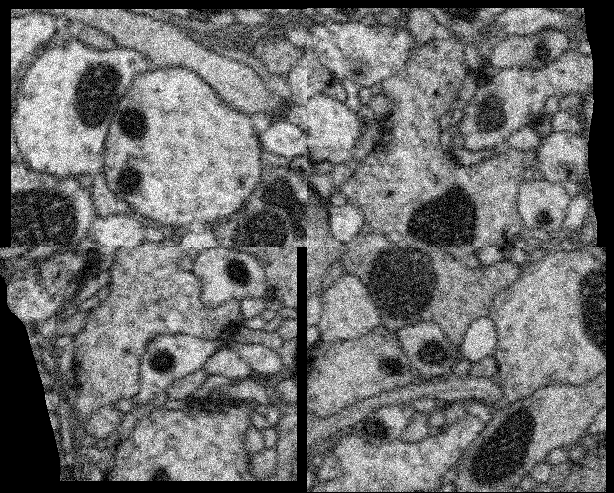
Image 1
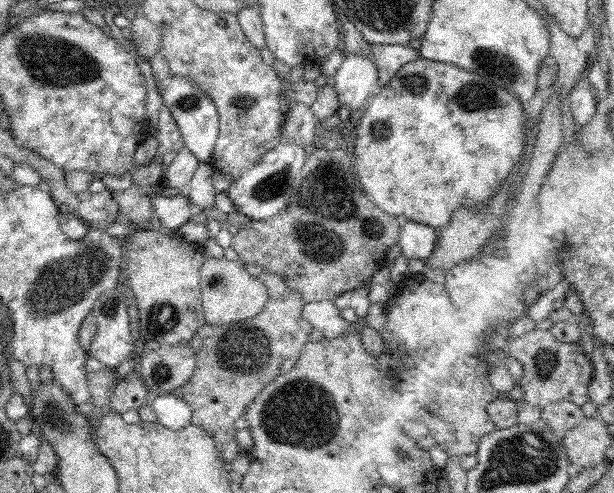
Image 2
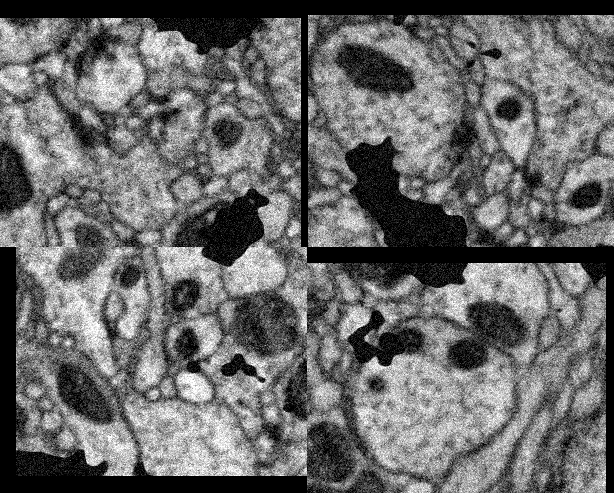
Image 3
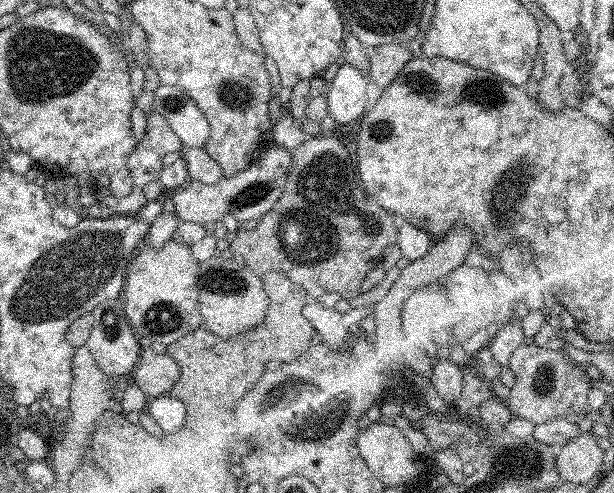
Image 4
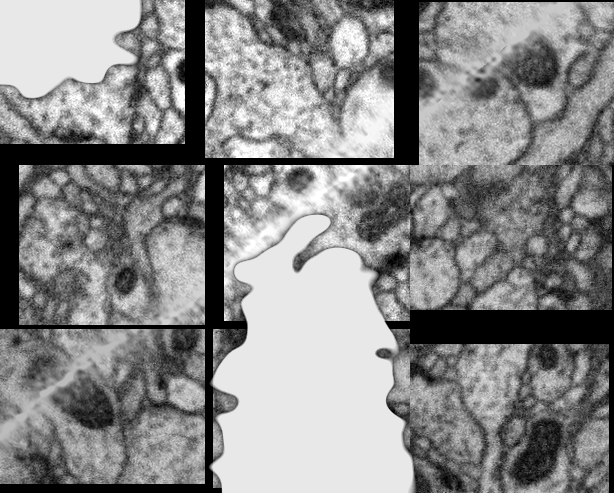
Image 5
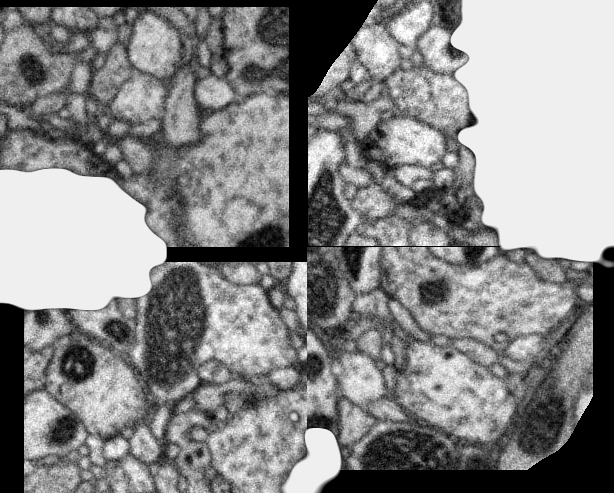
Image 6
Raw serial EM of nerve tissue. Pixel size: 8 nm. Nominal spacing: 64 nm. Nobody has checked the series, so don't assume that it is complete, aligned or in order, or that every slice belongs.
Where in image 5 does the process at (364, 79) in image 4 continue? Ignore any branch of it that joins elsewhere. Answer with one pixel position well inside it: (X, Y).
(348, 43)

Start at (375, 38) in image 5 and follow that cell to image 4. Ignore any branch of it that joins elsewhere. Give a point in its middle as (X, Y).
(386, 60)

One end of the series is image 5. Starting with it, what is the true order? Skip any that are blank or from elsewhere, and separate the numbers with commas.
5, 1, 3, 2, 6, 4

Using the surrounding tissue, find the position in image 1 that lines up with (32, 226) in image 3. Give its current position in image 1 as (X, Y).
(487, 177)

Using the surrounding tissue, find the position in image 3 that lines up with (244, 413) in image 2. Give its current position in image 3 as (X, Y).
(265, 389)

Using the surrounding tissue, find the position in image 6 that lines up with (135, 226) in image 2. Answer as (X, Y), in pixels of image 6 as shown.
(162, 413)

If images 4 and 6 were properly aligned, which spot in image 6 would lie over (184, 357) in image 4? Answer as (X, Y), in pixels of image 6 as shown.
(33, 351)

